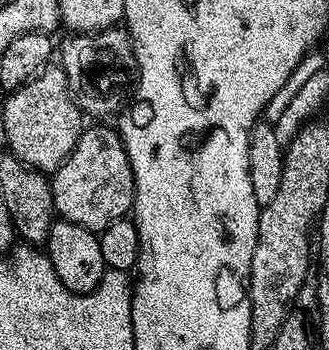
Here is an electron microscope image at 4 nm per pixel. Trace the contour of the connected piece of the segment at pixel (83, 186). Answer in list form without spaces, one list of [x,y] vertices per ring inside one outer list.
[[[83,127],[72,154],[53,173],[50,189],[55,213],[92,233],[99,234],[110,223],[123,219],[134,207],[134,175],[122,137],[113,127]]]

